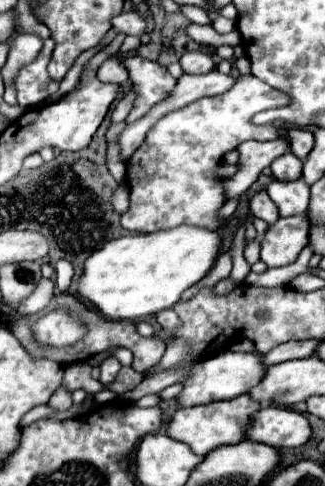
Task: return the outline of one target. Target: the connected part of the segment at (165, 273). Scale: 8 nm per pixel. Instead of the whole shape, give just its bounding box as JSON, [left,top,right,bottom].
[77,225,223,321]

